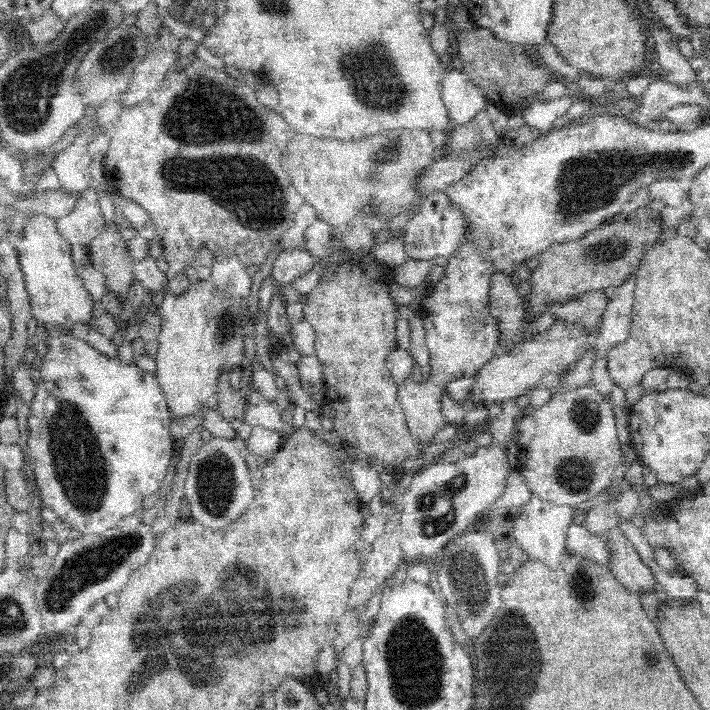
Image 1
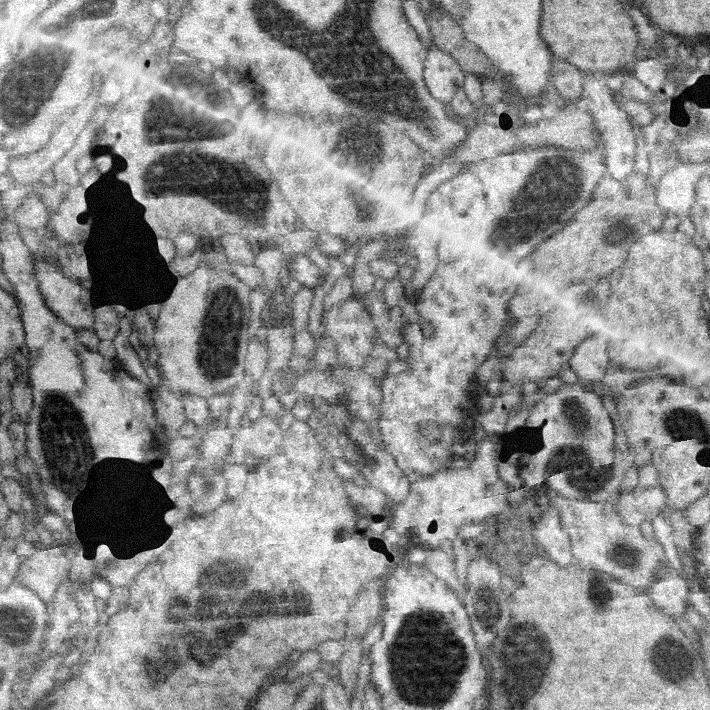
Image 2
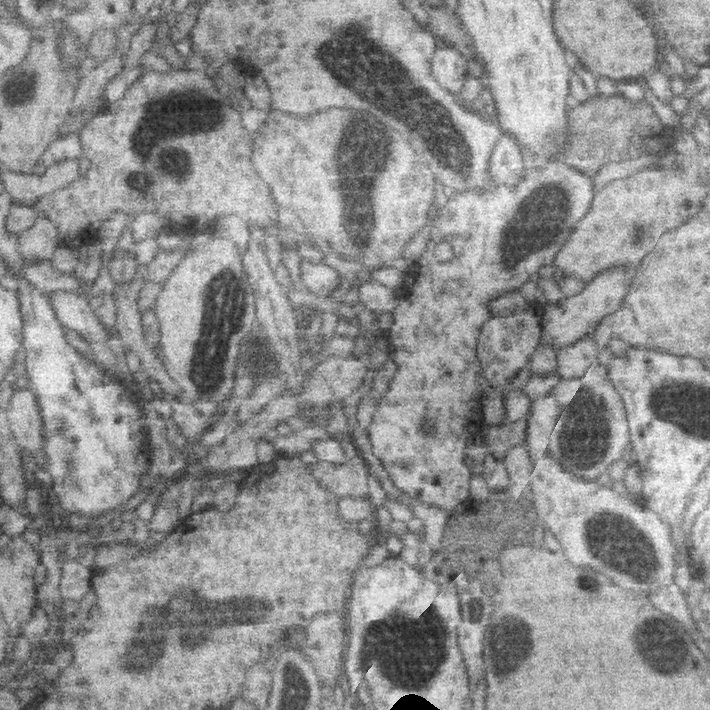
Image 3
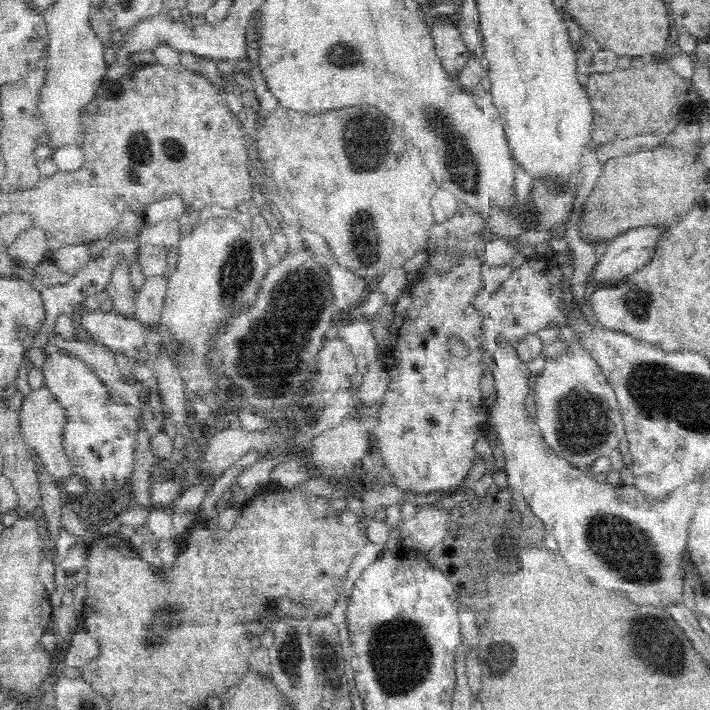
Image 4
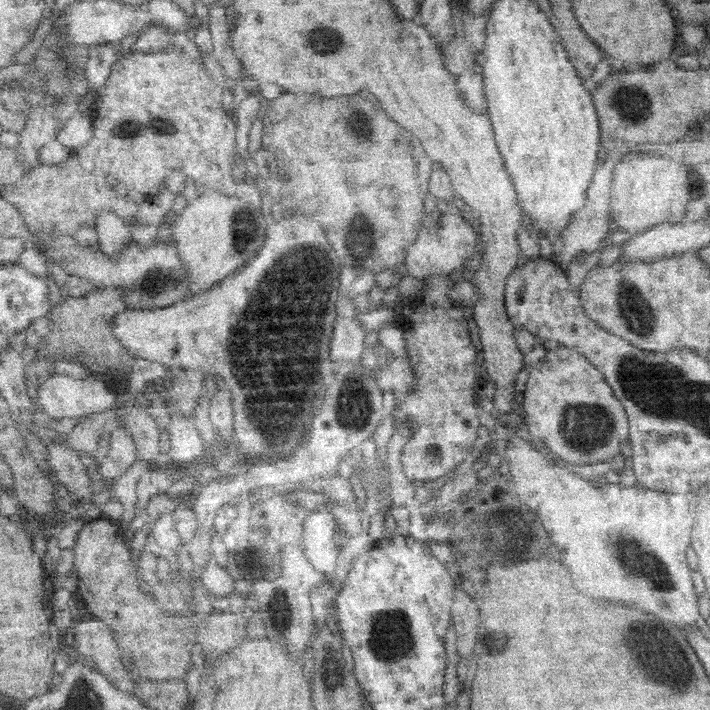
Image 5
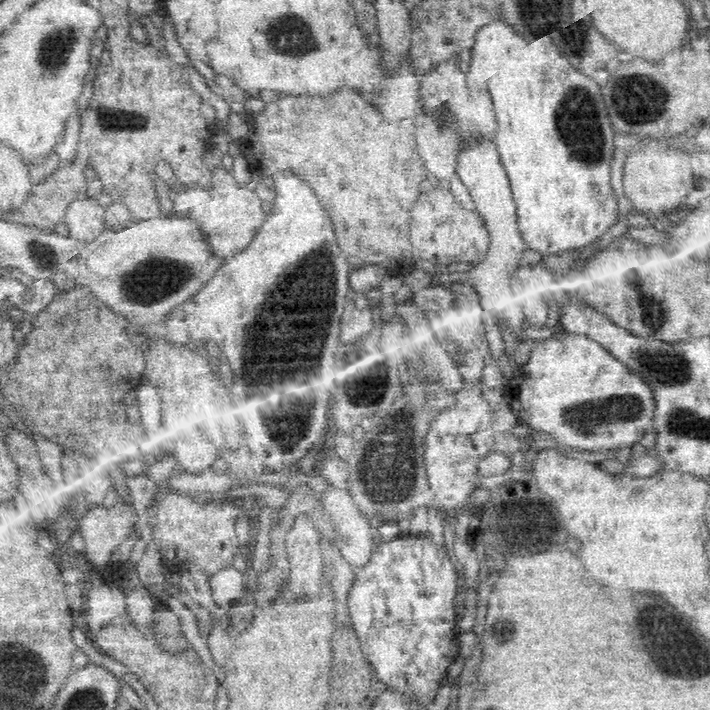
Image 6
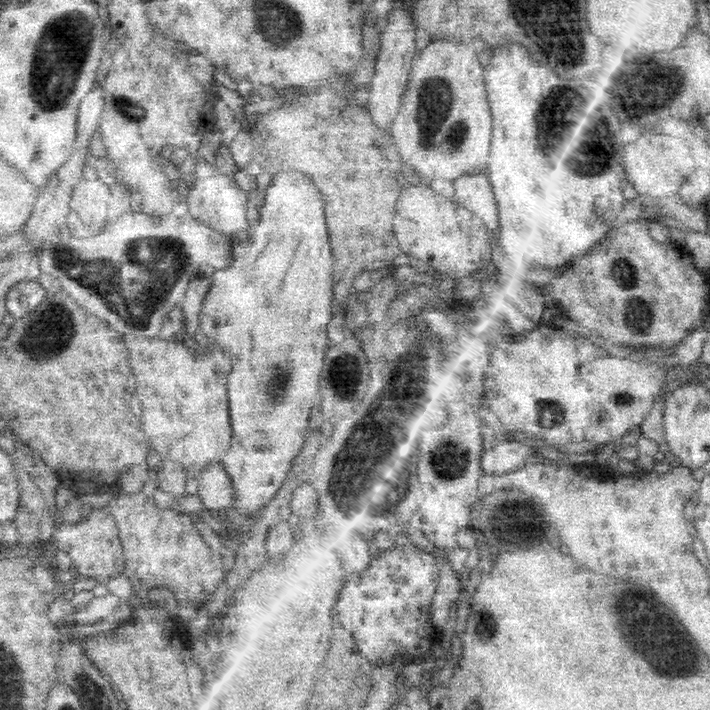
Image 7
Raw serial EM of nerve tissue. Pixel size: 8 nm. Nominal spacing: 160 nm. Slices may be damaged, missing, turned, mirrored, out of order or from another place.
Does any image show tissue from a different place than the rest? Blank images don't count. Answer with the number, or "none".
none

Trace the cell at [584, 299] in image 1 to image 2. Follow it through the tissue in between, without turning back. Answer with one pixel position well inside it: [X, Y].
[535, 303]

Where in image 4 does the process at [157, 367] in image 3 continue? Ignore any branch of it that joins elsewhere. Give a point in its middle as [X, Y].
[120, 287]

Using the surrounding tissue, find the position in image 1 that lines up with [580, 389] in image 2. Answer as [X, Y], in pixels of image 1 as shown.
[584, 384]

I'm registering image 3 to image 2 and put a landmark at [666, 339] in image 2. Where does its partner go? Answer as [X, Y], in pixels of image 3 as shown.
[691, 327]

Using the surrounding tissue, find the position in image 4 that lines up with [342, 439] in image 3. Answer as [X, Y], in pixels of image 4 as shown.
[349, 439]

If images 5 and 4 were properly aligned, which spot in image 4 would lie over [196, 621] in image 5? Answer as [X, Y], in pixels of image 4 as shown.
[197, 631]

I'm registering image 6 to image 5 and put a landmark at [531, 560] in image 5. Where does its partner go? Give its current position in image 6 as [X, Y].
[546, 553]

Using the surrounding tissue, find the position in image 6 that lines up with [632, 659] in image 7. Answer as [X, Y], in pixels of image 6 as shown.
[643, 658]

